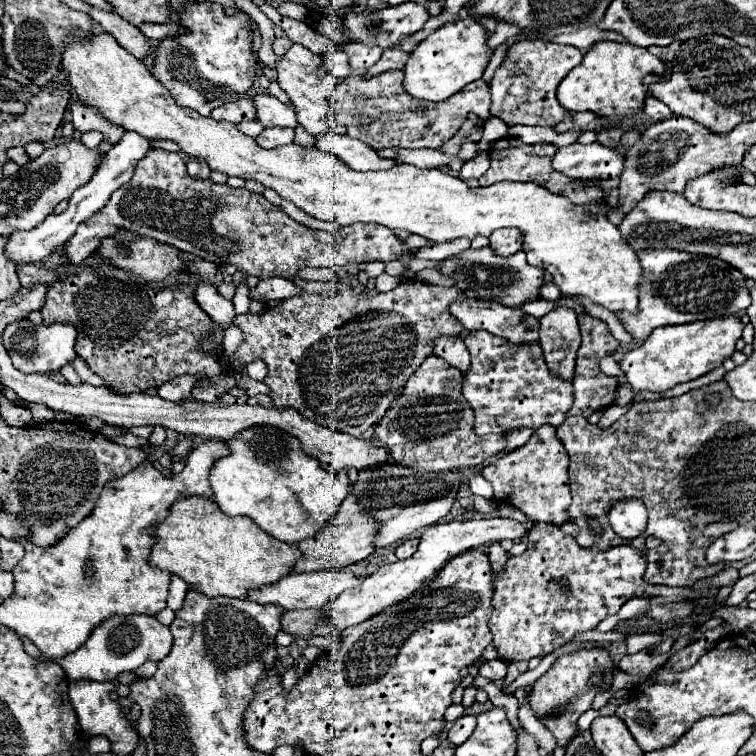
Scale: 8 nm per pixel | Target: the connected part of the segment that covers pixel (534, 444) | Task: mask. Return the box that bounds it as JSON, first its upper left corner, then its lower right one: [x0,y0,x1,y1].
[482,426,572,524]

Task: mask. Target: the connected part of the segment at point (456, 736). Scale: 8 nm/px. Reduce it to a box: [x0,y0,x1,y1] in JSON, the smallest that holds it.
[447,715,476,746]

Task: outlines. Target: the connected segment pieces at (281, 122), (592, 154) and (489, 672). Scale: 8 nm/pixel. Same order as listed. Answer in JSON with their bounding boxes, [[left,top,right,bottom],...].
[[254,94,296,128],[552,142,624,180],[480,660,506,680]]

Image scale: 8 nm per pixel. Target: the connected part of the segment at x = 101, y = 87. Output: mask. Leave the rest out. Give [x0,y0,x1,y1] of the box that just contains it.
[62,34,642,312]

